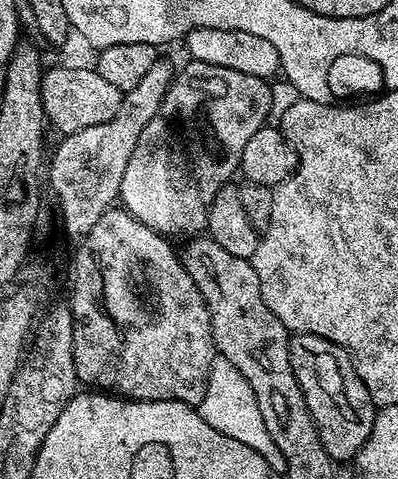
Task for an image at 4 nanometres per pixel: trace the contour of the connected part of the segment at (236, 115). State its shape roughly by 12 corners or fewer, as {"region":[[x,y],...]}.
{"region":[[191,60],[141,130],[119,200],[174,238],[268,123],[267,80]]}

